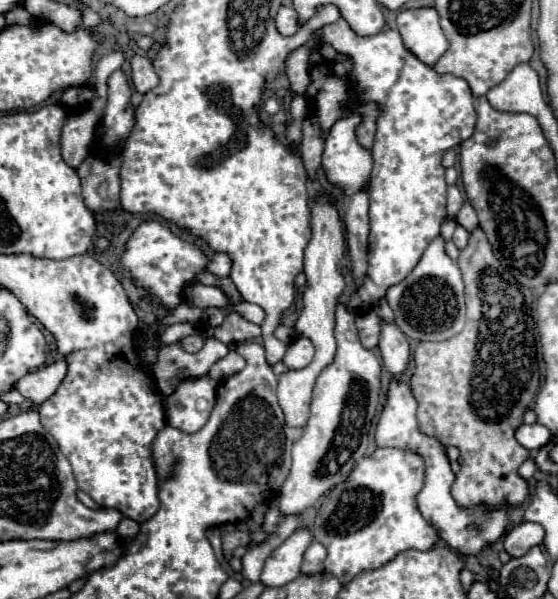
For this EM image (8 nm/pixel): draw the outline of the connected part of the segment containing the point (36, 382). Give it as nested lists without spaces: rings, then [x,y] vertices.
[[[60,359],[56,363],[44,365],[32,373],[28,373],[26,377],[22,377],[16,383],[16,389],[24,397],[30,397],[32,401],[46,401],[62,383],[62,379],[66,377],[66,371],[68,371],[68,361]]]

